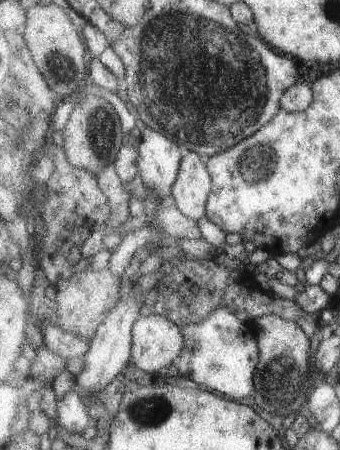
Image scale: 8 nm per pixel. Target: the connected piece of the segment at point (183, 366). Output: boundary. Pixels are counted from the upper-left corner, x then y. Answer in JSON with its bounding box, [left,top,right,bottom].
[174,308,260,399]

